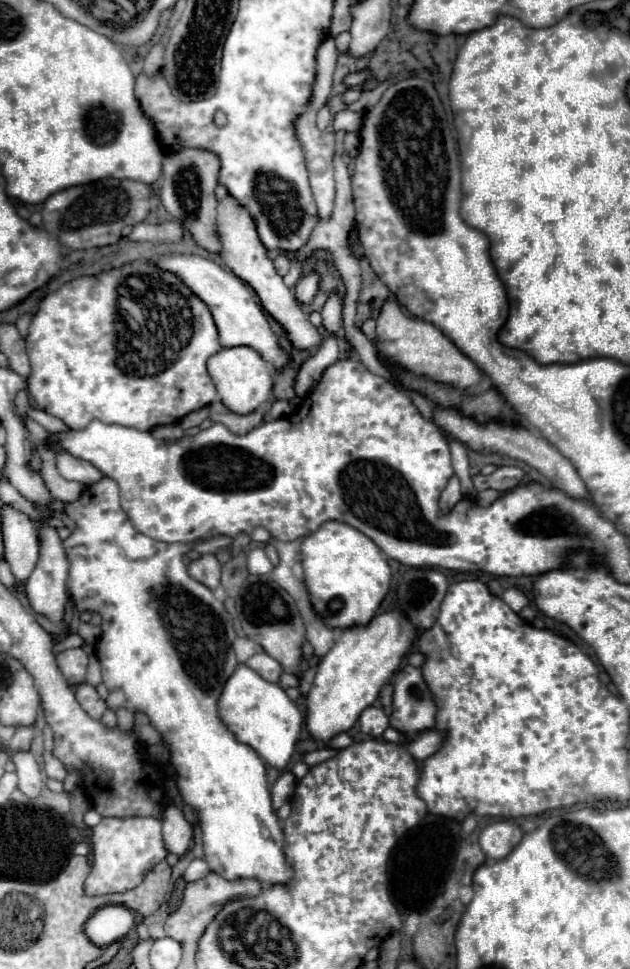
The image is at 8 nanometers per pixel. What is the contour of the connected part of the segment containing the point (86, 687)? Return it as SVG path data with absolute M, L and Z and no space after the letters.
M90 683L76 685L76 699L78 699L80 707L94 719L100 719L102 713L106 711L106 701L98 697L94 685L90 685Z

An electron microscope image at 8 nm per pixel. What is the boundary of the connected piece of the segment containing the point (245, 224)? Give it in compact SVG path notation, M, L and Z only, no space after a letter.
M230 195L224 197L218 203L218 233L222 237L220 257L242 281L246 281L258 293L262 307L270 313L270 317L274 321L278 321L282 325L282 329L288 333L288 339L290 339L292 347L300 349L300 351L304 351L304 349L308 351L308 349L318 347L320 341L322 341L322 335L320 335L318 327L314 327L310 323L308 315L294 301L292 291L284 285L282 277L274 271L274 265L266 255L268 251L262 247L262 243L258 239L258 233L254 231L254 221L250 219L250 213L240 203L236 203Z

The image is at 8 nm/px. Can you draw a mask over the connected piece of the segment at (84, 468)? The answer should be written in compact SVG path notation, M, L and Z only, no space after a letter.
M56 453L56 461L58 461L58 471L64 479L68 481L78 481L82 485L92 485L96 481L100 481L104 475L88 461L76 459L70 453Z

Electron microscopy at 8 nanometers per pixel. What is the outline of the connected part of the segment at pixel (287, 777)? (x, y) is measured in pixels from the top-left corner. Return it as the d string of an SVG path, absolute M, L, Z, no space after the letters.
M284 771L276 783L272 785L272 807L274 809L280 809L294 793L294 783L296 783L296 777L290 773L290 771Z

